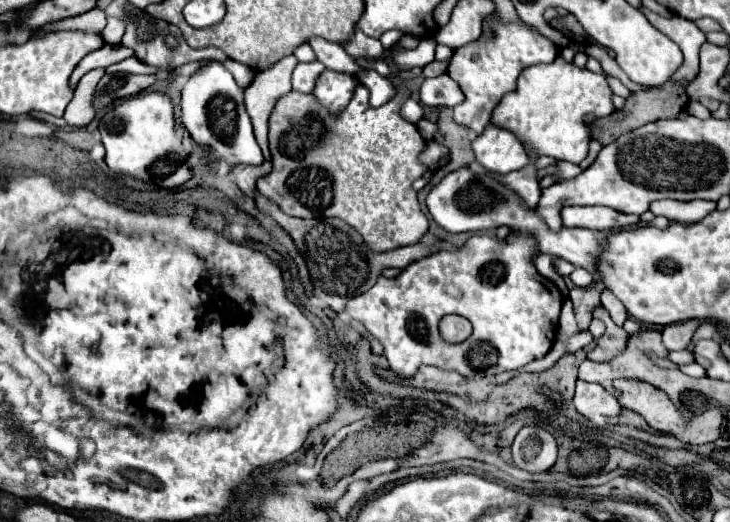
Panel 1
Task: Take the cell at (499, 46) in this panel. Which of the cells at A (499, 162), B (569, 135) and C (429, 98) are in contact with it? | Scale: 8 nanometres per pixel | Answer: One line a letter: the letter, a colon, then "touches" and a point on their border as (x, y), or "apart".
A: touches (482, 131)
B: touches (516, 82)
C: touches (459, 87)

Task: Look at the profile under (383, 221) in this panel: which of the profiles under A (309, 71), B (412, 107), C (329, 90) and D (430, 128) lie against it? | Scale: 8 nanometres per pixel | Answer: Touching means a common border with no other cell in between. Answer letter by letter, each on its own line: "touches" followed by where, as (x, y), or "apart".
A: touches (301, 91)
B: touches (403, 116)
C: touches (325, 105)
D: touches (420, 134)

